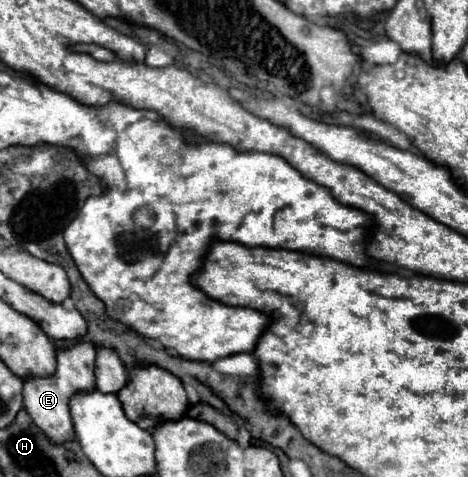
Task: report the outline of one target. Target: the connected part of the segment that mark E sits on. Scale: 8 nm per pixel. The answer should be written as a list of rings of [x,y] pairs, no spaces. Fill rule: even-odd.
[[[78,342],[74,348],[60,350],[56,360],[58,360],[58,368],[56,368],[54,376],[30,378],[24,382],[24,408],[28,410],[34,424],[48,436],[48,440],[52,444],[66,444],[66,440],[74,440],[70,398],[80,390],[92,392],[96,388],[96,384],[94,384],[96,350],[94,350],[94,346],[90,346],[86,342]]]

